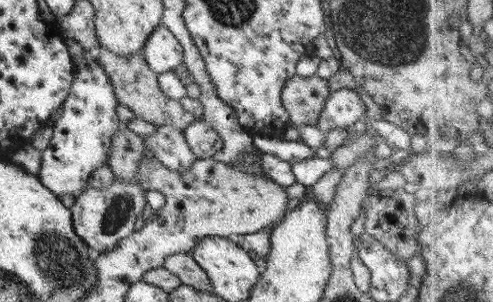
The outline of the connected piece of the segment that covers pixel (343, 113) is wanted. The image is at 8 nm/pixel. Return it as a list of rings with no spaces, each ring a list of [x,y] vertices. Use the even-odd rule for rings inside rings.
[[[338,89],[329,93],[315,126],[324,132],[329,129],[348,129],[363,117],[364,111],[364,104],[355,91]]]

